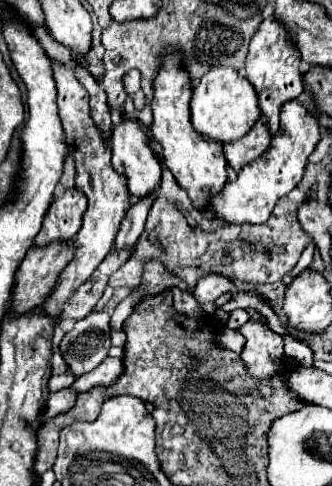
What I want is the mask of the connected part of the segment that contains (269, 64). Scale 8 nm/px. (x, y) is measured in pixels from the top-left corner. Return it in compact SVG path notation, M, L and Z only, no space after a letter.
M272 16L264 18L264 22L260 24L260 28L256 30L256 34L252 36L252 42L250 42L250 52L248 52L248 60L246 60L246 78L258 94L258 106L260 106L262 116L268 122L268 130L272 136L278 130L280 106L292 98L298 98L304 92L302 74L300 74L298 66L300 66L300 54L292 46L288 32Z

